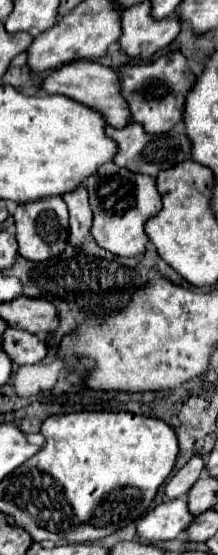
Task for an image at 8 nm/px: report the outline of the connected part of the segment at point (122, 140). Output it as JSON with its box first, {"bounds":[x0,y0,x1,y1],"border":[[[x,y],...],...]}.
{"bounds":[108,123,192,177],"border":[[[130,123],[124,129],[108,127],[108,137],[112,137],[118,143],[118,147],[120,147],[118,155],[114,157],[116,165],[128,167],[130,171],[146,173],[146,175],[152,175],[152,177],[156,177],[164,169],[170,169],[170,167],[174,167],[174,165],[190,159],[190,155],[192,155],[192,145],[190,145],[190,139],[188,139],[182,123],[178,127],[174,127],[172,131],[158,133],[158,135],[146,133],[140,123]]]}

